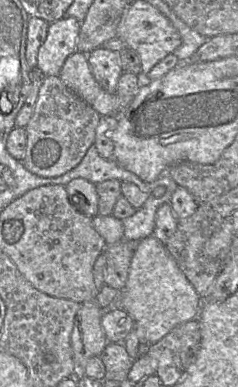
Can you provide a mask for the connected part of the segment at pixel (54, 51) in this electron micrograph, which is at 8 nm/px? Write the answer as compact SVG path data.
M63 17L49 23L47 37L37 54L37 69L43 76L58 76L69 55L76 51L81 22Z

